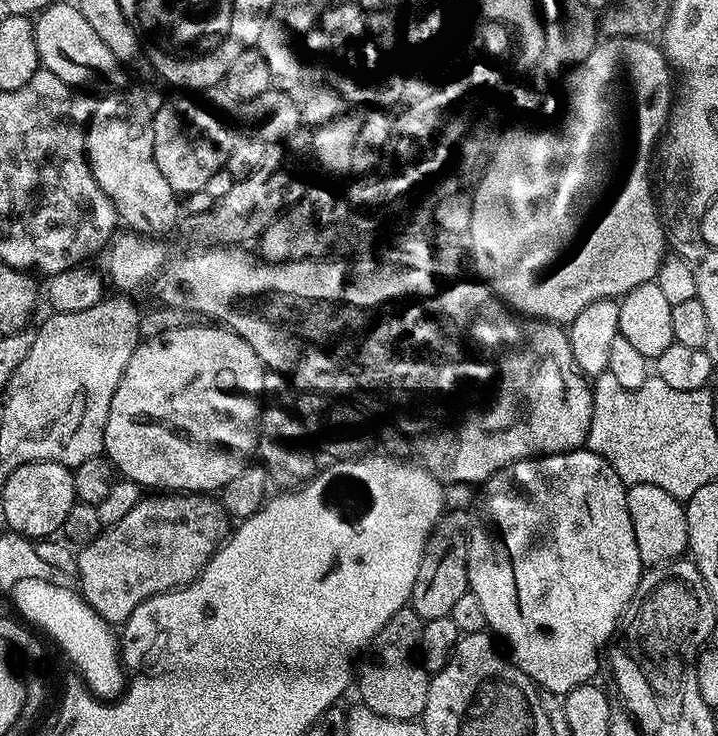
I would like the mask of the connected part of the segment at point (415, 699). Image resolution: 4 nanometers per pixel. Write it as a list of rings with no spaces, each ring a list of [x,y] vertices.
[[[411,606],[398,610],[398,614],[394,614],[386,626],[382,626],[374,641],[376,657],[373,658],[372,665],[358,676],[360,696],[364,699],[361,700],[363,707],[391,720],[416,720],[423,717],[430,679],[430,673],[424,667],[419,653],[420,635],[424,632],[424,626],[425,621],[418,618]]]

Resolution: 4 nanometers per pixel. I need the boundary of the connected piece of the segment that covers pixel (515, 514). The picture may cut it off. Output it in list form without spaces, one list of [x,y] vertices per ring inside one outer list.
[[[587,450],[559,452],[556,456],[519,460],[499,473],[499,480],[500,485],[484,500],[484,516],[488,519],[488,524],[480,524],[477,528],[475,525],[468,537],[468,586],[470,591],[478,594],[482,611],[486,613],[488,628],[497,637],[500,635],[505,646],[512,651],[512,663],[531,678],[537,689],[548,694],[563,694],[574,690],[574,686],[589,683],[595,677],[592,675],[600,668],[600,656],[602,660],[602,653],[609,647],[624,609],[634,598],[640,578],[646,571],[646,566],[640,561],[638,554],[638,542],[634,542],[634,522],[630,522],[630,510],[626,506],[628,488],[598,453]]]

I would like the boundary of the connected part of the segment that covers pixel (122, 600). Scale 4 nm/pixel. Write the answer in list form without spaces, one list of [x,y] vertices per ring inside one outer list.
[[[148,494],[113,528],[105,528],[94,542],[76,552],[78,592],[85,602],[111,626],[123,625],[142,602],[163,592],[193,584],[210,558],[230,535],[230,517],[212,494]]]

